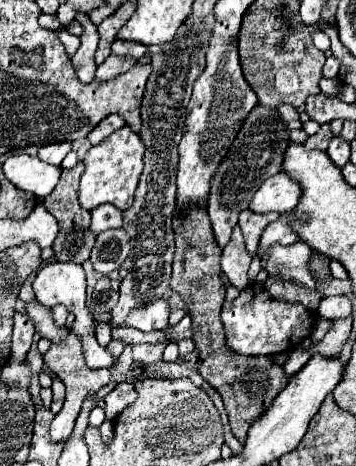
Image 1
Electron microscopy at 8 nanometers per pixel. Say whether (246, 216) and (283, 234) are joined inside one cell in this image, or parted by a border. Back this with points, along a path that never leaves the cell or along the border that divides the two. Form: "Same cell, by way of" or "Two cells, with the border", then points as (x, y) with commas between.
Two cells, with the border (256, 256), (263, 231), (273, 221), (279, 219), (280, 214)

